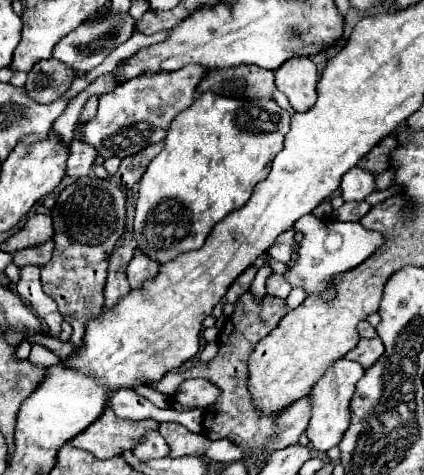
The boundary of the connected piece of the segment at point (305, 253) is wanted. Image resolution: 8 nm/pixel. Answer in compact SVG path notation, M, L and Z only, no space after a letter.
M313 214L299 218L299 222L295 224L295 230L303 230L305 238L299 246L297 264L289 268L285 278L291 286L303 286L307 294L321 294L325 300L329 300L331 296L327 290L327 280L367 260L383 242L383 236L379 232L365 230L359 222L339 222L333 218L319 220Z

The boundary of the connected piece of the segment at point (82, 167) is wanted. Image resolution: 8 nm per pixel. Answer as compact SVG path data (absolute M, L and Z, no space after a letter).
M73 140L69 148L69 158L67 158L67 176L75 176L75 178L87 176L93 168L95 156L97 156L95 148L91 148L85 142Z

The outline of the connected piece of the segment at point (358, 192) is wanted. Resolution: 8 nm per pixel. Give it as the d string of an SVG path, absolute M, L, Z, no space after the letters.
M357 166L353 170L349 170L341 180L341 192L343 192L345 202L361 202L375 190L377 190L375 176Z

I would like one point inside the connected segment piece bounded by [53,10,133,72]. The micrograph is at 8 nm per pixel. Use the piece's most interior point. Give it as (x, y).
(84, 48)

